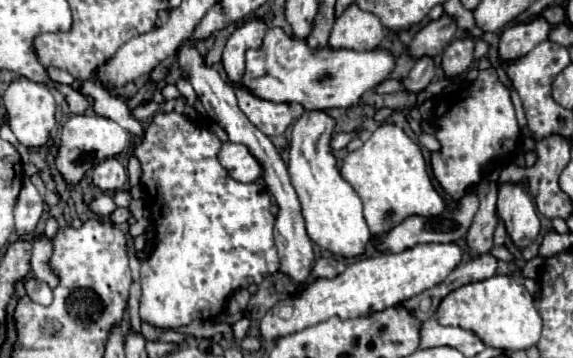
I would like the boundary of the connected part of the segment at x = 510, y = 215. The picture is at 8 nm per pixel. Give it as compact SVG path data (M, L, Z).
M502 182L498 186L498 214L504 220L512 242L520 250L536 240L540 232L540 220L532 198L520 184Z

